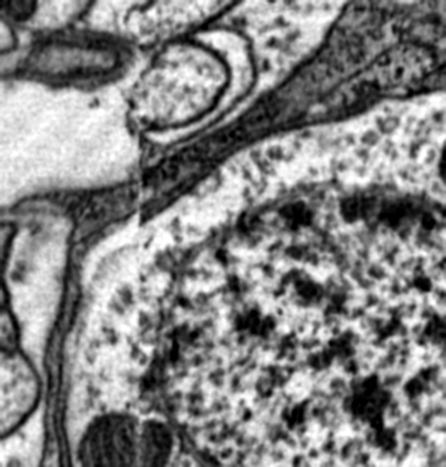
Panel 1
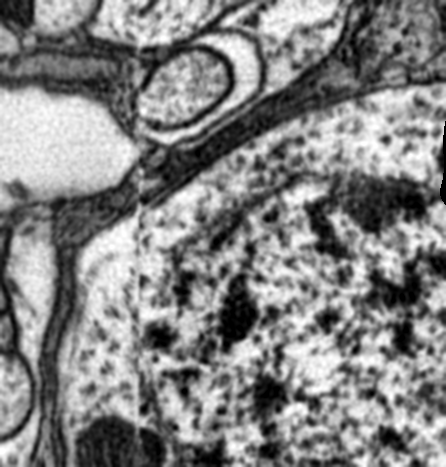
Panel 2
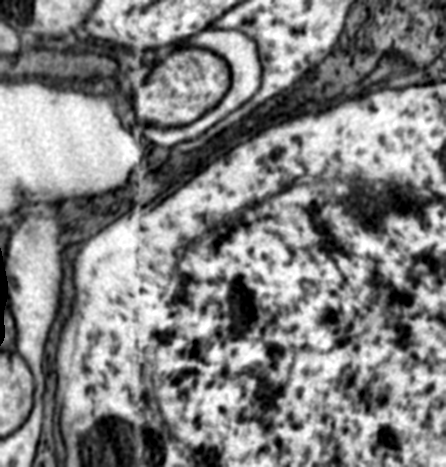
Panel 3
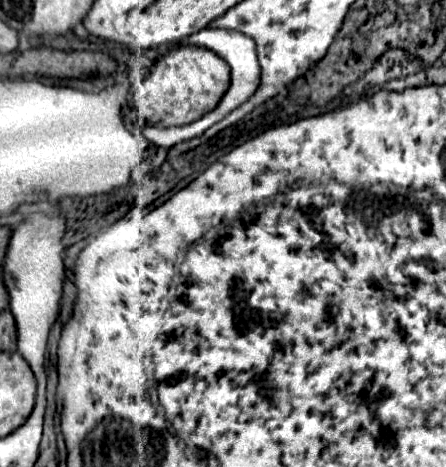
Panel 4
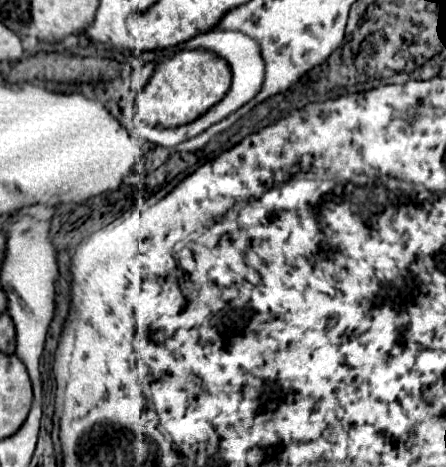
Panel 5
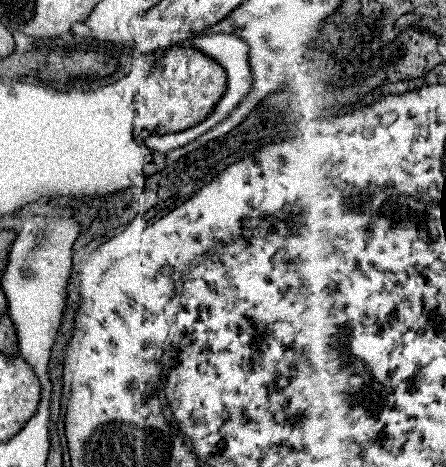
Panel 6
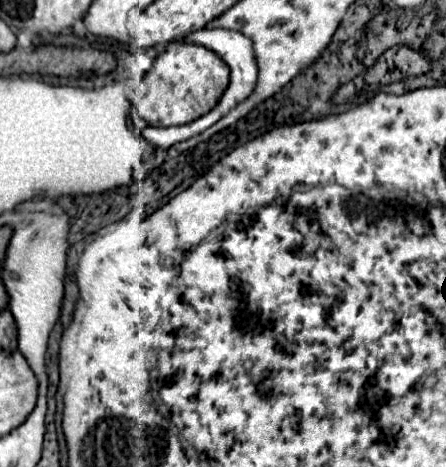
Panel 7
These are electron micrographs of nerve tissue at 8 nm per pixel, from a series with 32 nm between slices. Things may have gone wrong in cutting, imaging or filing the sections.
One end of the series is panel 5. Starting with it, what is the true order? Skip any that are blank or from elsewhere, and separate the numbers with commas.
5, 2, 3, 4, 7, 1, 6

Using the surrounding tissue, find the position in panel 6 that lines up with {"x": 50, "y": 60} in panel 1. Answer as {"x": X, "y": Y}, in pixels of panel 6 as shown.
{"x": 51, "y": 67}

